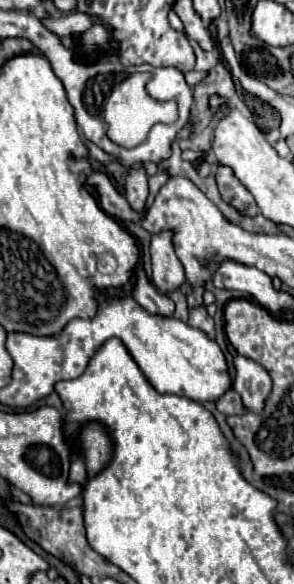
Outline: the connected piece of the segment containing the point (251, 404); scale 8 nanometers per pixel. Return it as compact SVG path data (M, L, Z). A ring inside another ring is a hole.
M236 355L232 363L236 369L232 389L236 393L240 393L246 409L260 413L264 409L264 401L272 389L270 375L266 373L266 369L260 363L256 363L254 359L248 359L244 355Z

